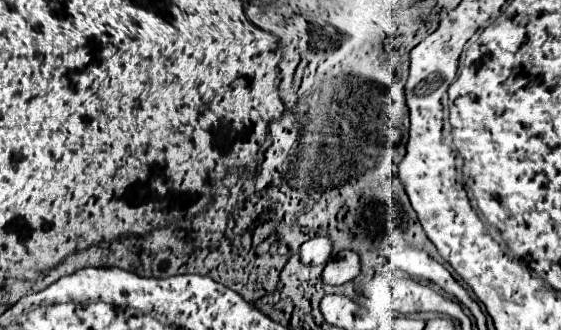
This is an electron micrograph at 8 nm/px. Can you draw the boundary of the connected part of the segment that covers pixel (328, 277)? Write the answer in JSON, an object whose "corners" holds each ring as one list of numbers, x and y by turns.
{"corners":[[343,250,325,264,321,276,325,284,343,284,353,280,359,274,359,270,359,256,353,250]]}

